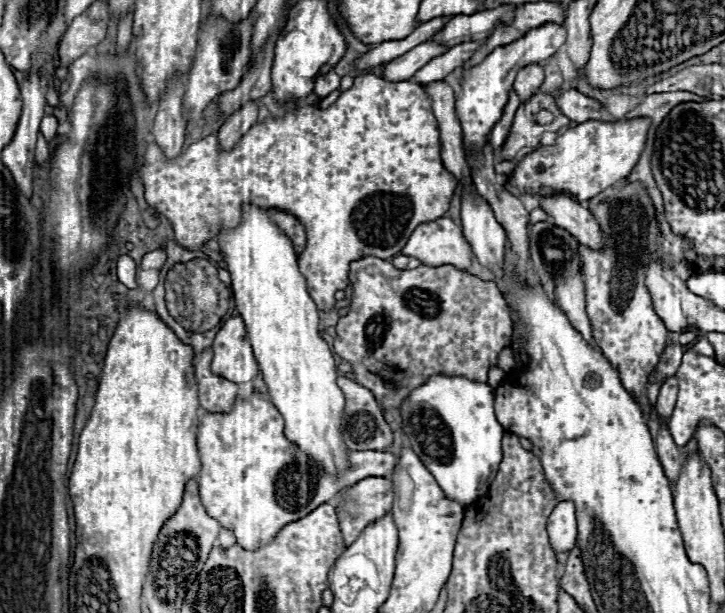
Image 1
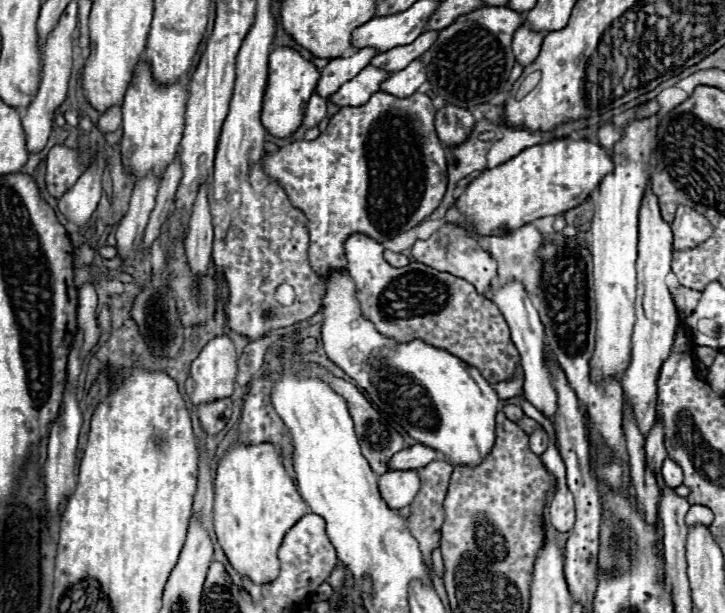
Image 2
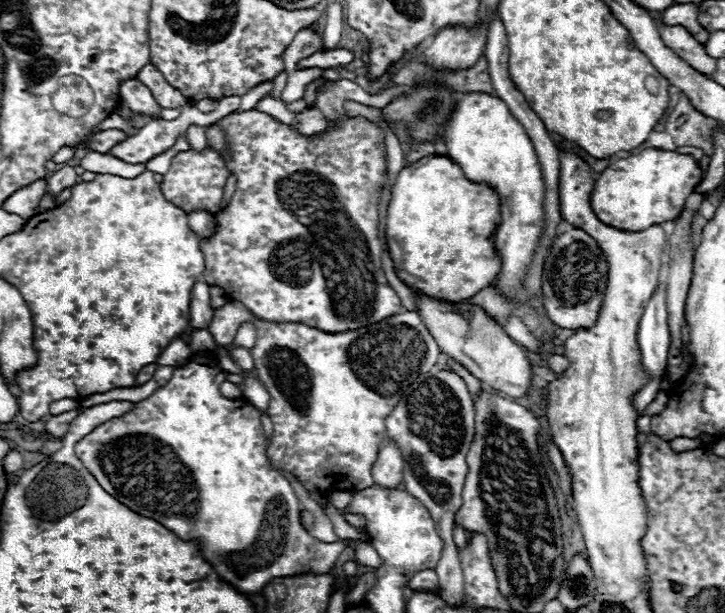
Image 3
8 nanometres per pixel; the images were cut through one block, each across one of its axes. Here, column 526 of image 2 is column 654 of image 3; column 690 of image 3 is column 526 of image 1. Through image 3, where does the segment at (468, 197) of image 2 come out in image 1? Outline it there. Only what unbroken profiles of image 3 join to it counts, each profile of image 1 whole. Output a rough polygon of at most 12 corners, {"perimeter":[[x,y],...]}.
{"perimeter":[[650,118],[582,122],[510,174],[590,200],[632,172]]}

